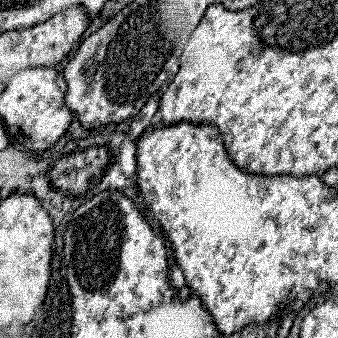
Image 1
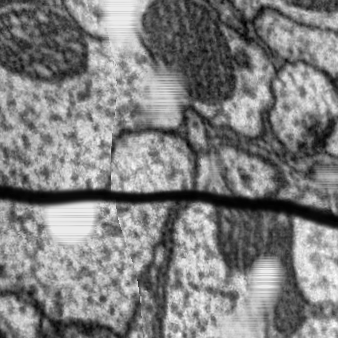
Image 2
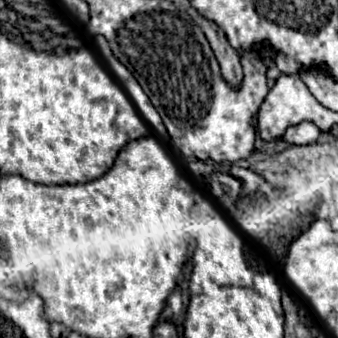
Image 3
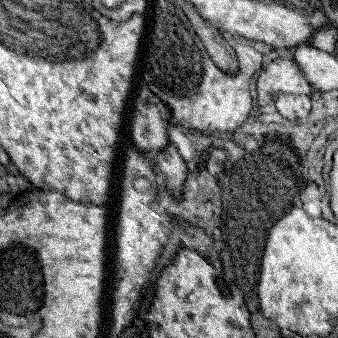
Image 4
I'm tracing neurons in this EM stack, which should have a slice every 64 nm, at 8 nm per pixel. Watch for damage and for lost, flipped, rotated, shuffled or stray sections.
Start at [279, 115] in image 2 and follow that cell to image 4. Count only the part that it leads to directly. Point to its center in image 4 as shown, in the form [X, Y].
[283, 76]

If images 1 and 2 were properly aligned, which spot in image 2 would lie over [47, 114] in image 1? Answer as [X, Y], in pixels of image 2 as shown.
[287, 117]

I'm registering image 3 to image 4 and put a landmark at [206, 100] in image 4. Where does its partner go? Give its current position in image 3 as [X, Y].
[208, 132]

